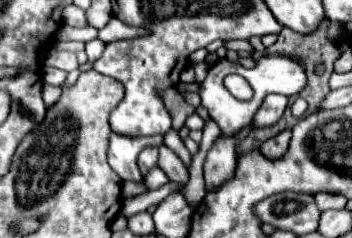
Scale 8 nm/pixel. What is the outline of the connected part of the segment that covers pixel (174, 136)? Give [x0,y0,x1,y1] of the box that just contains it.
[163,129,189,165]

